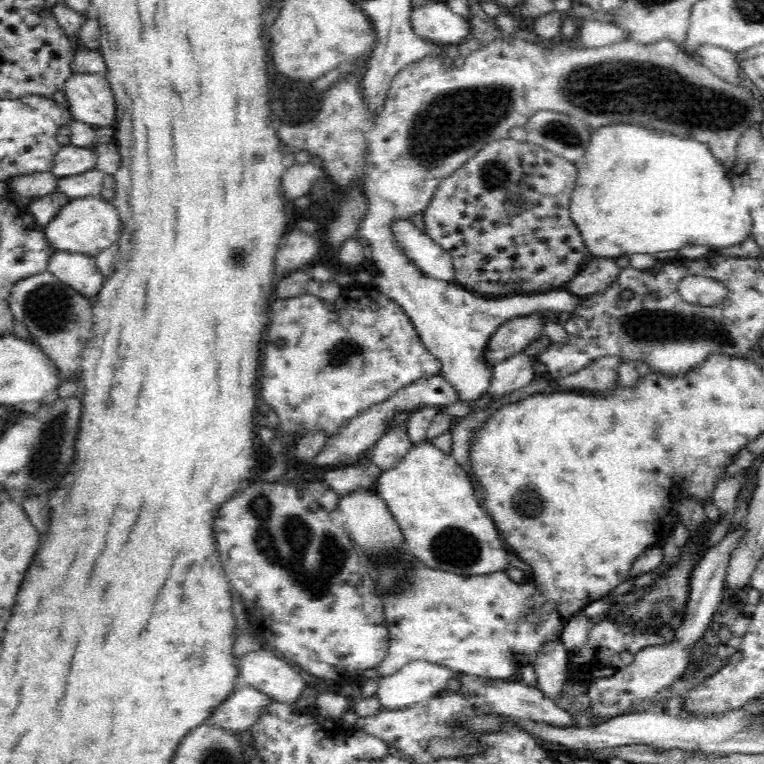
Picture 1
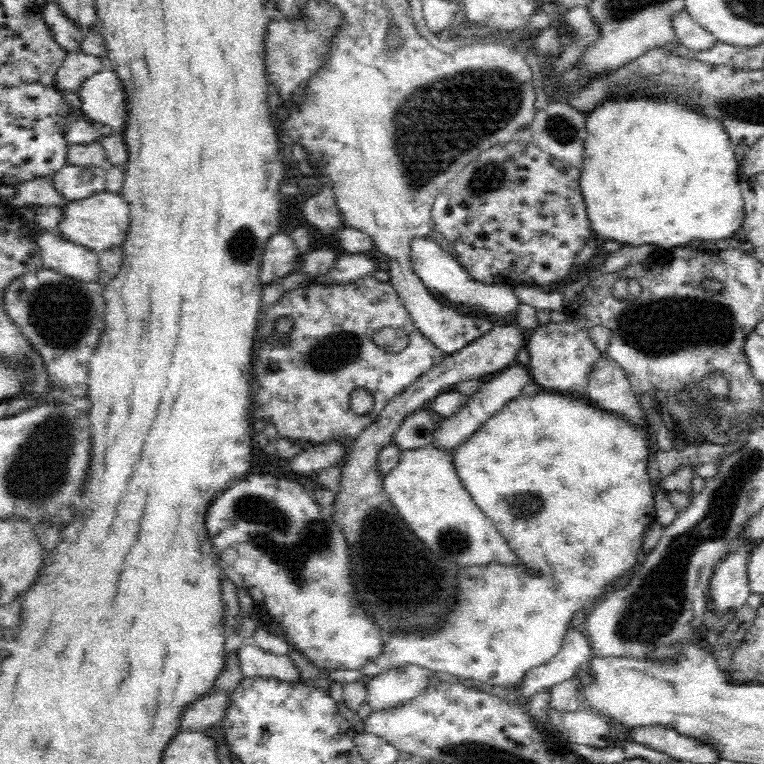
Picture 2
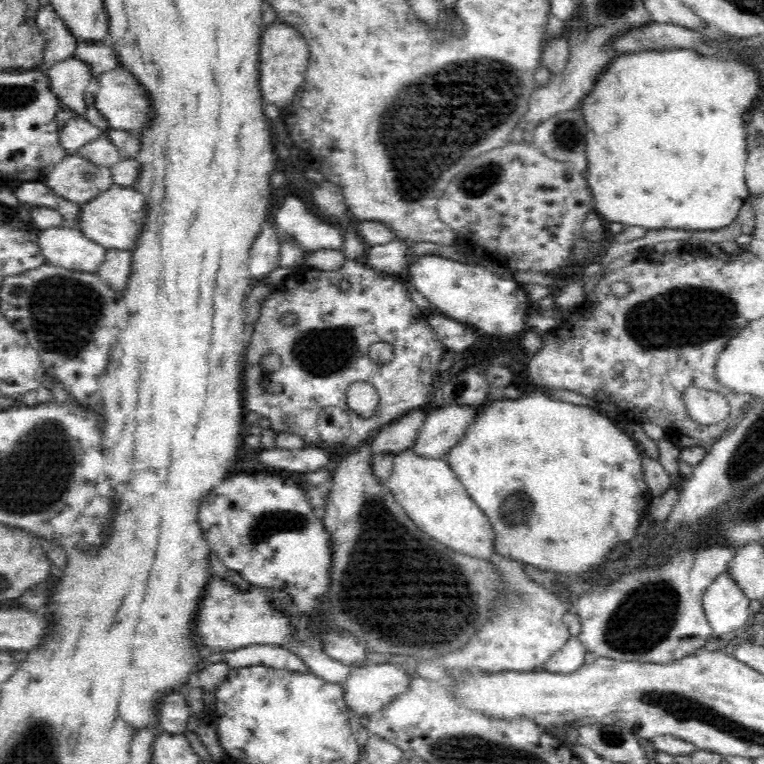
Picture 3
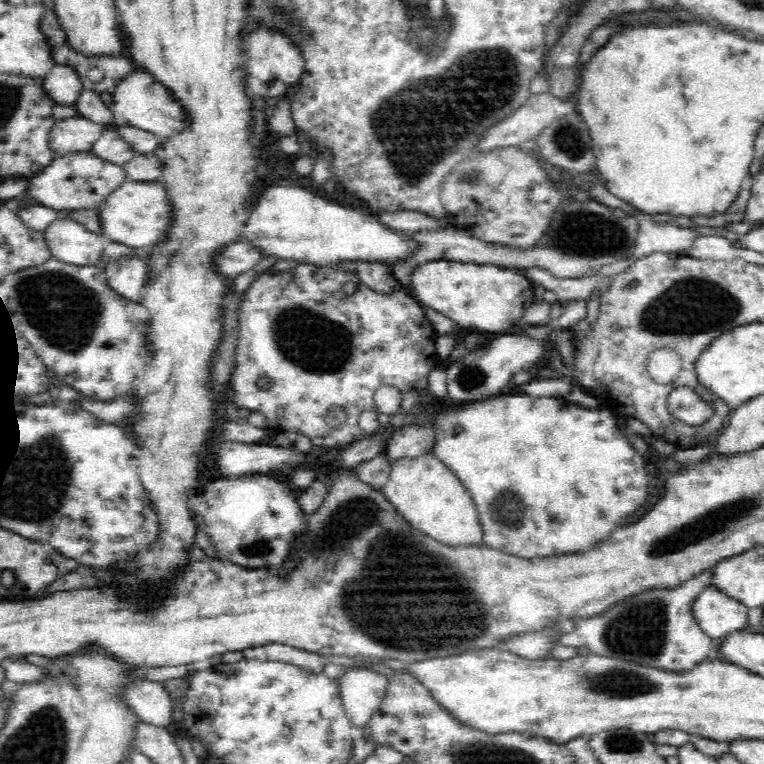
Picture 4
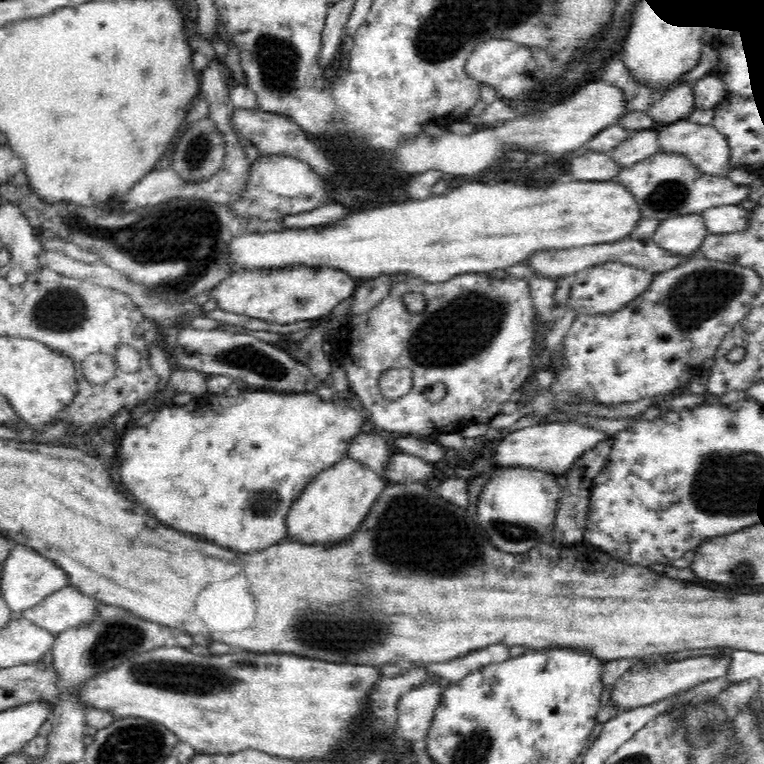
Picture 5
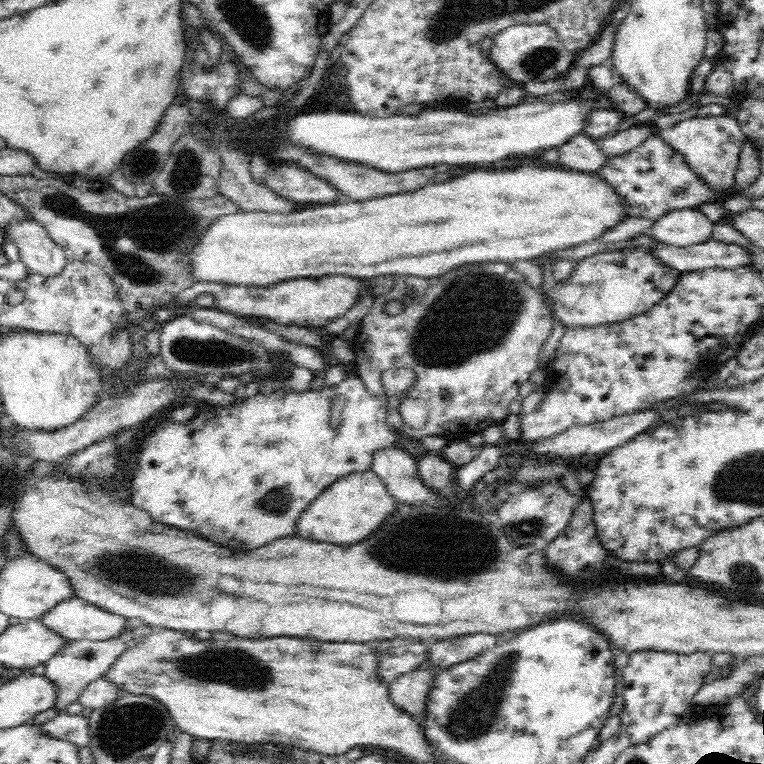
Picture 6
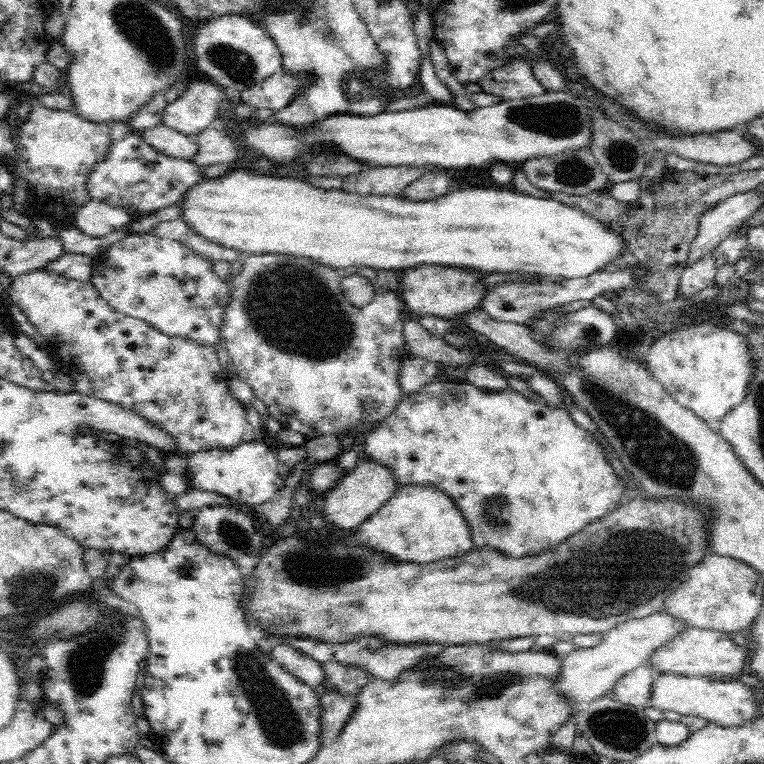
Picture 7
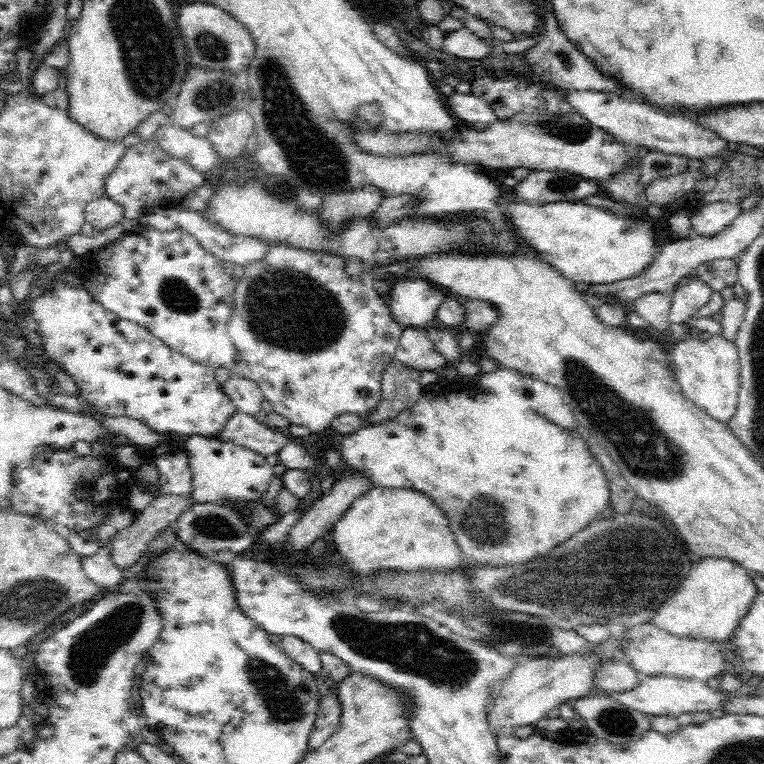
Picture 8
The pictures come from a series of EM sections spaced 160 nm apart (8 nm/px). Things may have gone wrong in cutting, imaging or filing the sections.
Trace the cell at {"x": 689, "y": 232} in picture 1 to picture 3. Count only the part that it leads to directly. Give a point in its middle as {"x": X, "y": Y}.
{"x": 667, "y": 145}

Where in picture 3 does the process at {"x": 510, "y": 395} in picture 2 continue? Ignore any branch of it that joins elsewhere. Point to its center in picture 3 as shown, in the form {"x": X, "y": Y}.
{"x": 443, "y": 429}

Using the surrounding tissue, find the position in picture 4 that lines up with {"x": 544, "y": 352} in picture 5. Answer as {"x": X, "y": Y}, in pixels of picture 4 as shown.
{"x": 215, "y": 352}

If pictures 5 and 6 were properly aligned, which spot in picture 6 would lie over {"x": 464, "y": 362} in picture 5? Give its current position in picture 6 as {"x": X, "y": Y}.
{"x": 471, "y": 365}

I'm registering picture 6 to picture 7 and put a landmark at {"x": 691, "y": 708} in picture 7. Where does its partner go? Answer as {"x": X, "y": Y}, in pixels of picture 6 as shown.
{"x": 57, "y": 692}

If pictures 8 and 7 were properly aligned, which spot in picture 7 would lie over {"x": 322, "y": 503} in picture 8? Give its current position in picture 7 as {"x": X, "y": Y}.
{"x": 324, "y": 513}

